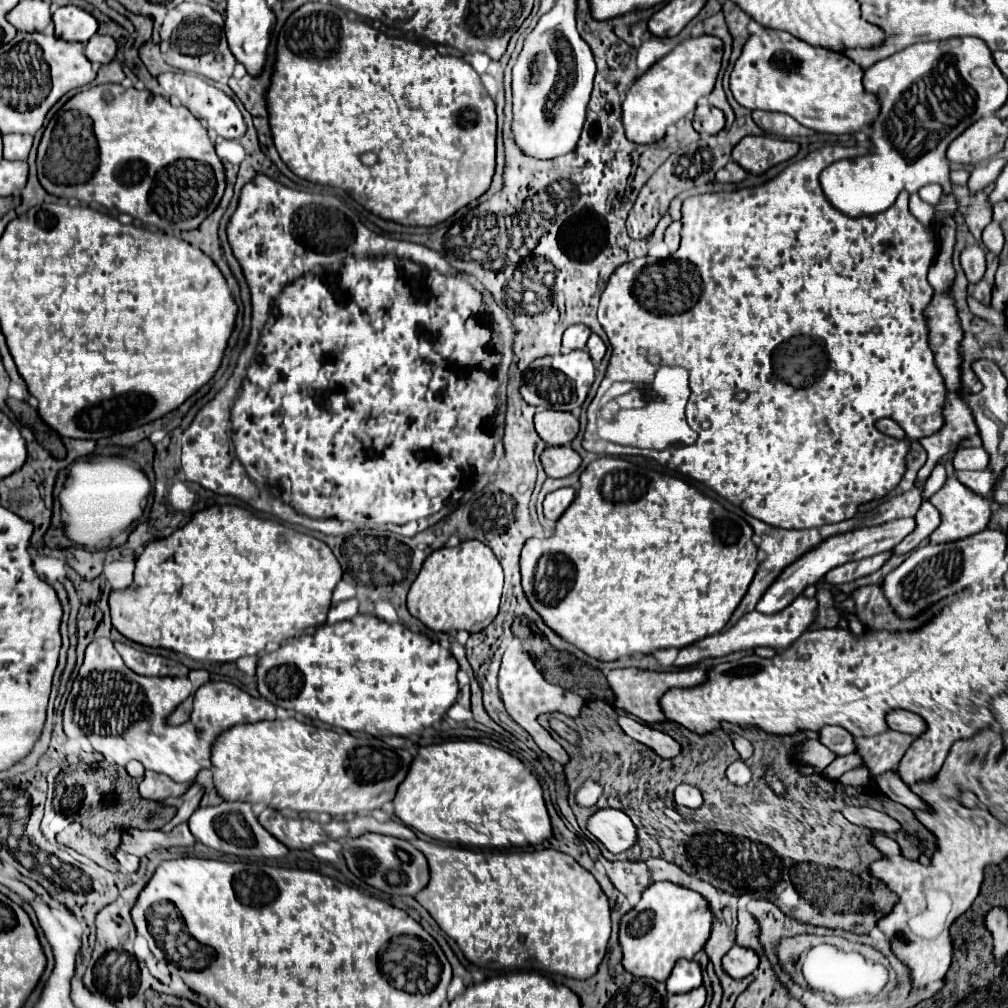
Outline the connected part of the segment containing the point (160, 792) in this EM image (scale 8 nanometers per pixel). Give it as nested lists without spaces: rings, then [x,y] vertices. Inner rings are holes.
[[[146,771],[144,779],[140,783],[140,797],[152,799],[152,801],[164,801],[168,797],[180,797],[184,795],[188,787],[184,783],[172,781],[168,775]]]

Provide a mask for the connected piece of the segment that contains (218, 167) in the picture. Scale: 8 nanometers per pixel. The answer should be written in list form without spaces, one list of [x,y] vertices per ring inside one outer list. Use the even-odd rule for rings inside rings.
[[[96,85],[68,99],[42,133],[36,167],[38,181],[50,195],[66,199],[76,197],[86,203],[98,201],[106,209],[118,209],[162,231],[196,229],[216,209],[226,187],[224,167],[208,133],[186,107],[174,107],[162,95],[134,87],[124,89],[120,85]]]

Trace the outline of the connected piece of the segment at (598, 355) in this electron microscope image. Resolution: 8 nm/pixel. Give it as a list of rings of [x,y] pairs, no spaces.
[[[592,333],[590,339],[588,339],[588,353],[590,353],[590,357],[596,363],[600,363],[604,359],[604,355],[606,355],[606,345],[604,345],[604,341],[596,333]]]

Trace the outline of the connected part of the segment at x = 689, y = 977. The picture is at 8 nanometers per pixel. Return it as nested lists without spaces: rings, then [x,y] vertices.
[[[688,959],[676,961],[676,965],[666,981],[666,989],[670,995],[686,993],[700,985],[702,985],[702,969],[696,961],[688,961]]]

